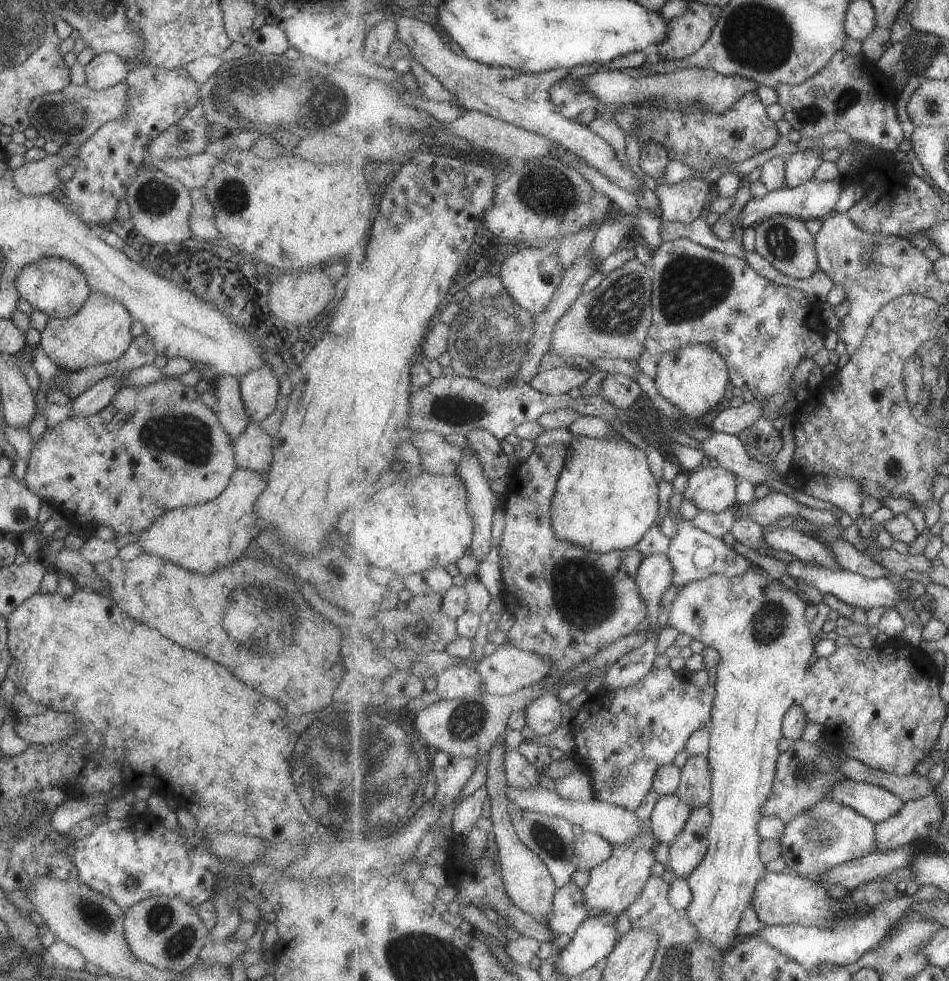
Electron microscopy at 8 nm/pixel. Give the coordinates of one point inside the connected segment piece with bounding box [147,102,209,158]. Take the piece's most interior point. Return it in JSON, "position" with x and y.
{"position":[187,137]}

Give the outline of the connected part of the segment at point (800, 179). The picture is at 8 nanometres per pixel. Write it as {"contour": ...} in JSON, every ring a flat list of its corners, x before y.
{"contour":[[803,149,790,156,787,164,787,187,796,188,814,180,816,171,824,162,826,149]]}

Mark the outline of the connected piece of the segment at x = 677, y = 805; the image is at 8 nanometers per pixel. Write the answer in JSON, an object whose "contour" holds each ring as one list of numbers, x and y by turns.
{"contour":[[678,793,663,796,656,805,649,828,658,841,670,846,687,828,693,809]]}

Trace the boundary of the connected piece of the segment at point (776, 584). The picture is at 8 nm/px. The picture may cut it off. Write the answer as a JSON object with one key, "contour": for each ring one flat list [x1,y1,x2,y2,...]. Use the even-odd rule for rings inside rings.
{"contour":[[754,567,749,573,735,577,716,573,704,580,689,582,676,600,669,620,678,631,693,634,696,640,719,650,723,656,718,665,718,692,713,710,711,754,708,756,713,768,715,794,711,802,711,847,704,862,687,880,694,899,686,908,703,941,722,952,730,950,736,942,744,914,753,904,759,882,769,871,762,858,764,838,760,823,765,817,765,806,778,784,782,758,780,742,785,737,783,722,787,712,806,696,810,660,816,652,818,640,812,636,812,624,806,617,806,610,813,611,813,608,796,590,787,588,780,578,772,578,765,569]]}

